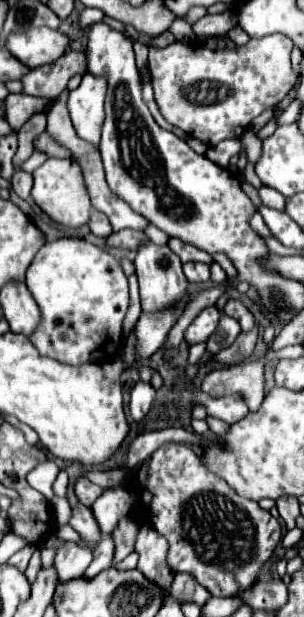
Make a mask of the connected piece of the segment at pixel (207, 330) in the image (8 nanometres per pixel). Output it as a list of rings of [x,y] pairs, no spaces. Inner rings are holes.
[[[206,307],[200,311],[200,315],[190,323],[190,327],[184,331],[184,339],[194,345],[194,343],[202,343],[206,341],[216,325],[218,325],[218,319],[220,319],[220,311],[216,307]]]

